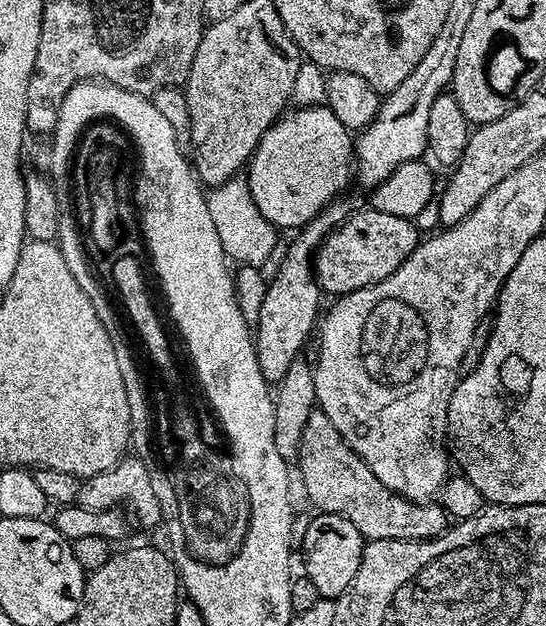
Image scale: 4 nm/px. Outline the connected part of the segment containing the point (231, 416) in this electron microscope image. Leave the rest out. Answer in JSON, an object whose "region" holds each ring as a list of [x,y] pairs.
{"region":[[[81,81],[79,85],[76,85],[75,88],[68,93],[66,99],[60,111],[58,113],[58,119],[56,120],[56,127],[54,132],[51,134],[50,140],[52,140],[52,165],[56,169],[61,169],[62,171],[67,170],[68,166],[68,157],[72,153],[76,151],[76,146],[80,143],[80,125],[84,125],[88,123],[88,117],[97,117],[100,113],[112,113],[112,117],[120,117],[120,121],[124,121],[124,125],[128,125],[128,129],[132,129],[132,133],[136,133],[136,137],[140,137],[140,145],[144,149],[144,181],[140,181],[140,201],[144,201],[144,225],[148,225],[148,241],[152,241],[152,245],[146,251],[147,256],[152,259],[152,268],[156,269],[158,273],[164,273],[164,285],[168,285],[168,293],[170,295],[170,299],[168,300],[167,308],[173,309],[176,313],[176,317],[180,317],[180,325],[184,325],[184,333],[188,333],[188,341],[192,341],[192,353],[196,353],[196,365],[200,365],[200,377],[204,377],[204,385],[208,385],[208,397],[212,401],[212,405],[216,405],[216,409],[220,409],[220,417],[224,417],[224,425],[228,429],[228,433],[232,436],[232,445],[236,445],[236,469],[240,469],[240,477],[244,477],[244,481],[248,481],[248,489],[252,489],[252,513],[254,515],[255,521],[294,521],[294,511],[292,511],[292,497],[288,494],[288,469],[290,469],[289,462],[284,461],[282,459],[282,455],[278,455],[278,447],[274,447],[274,407],[276,406],[276,402],[274,400],[273,390],[270,388],[270,382],[268,382],[265,377],[262,375],[262,367],[258,367],[258,355],[256,354],[256,343],[254,340],[253,330],[250,328],[250,324],[243,317],[242,311],[239,309],[239,303],[236,299],[236,282],[234,280],[233,270],[230,268],[230,262],[227,257],[224,256],[224,252],[222,251],[222,243],[218,239],[218,230],[214,227],[214,222],[210,219],[210,207],[208,206],[208,199],[205,193],[205,190],[202,188],[201,182],[198,180],[191,164],[189,158],[186,156],[185,150],[184,153],[180,150],[180,145],[178,142],[178,134],[174,131],[174,127],[170,127],[170,119],[166,119],[158,112],[158,107],[154,107],[154,103],[144,95],[139,93],[131,93],[130,91],[126,91],[122,87],[118,87],[117,85],[110,85],[103,81]]]}

